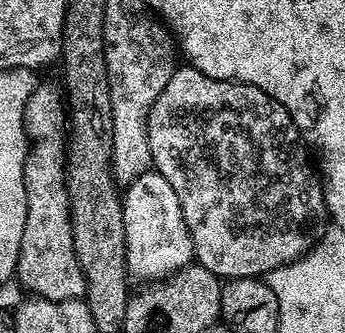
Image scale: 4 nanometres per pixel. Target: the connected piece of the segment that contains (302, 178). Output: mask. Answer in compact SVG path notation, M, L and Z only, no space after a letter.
M190 65L176 66L173 77L169 77L169 85L165 85L165 89L161 89L161 97L157 97L157 101L153 101L153 105L149 109L147 136L151 150L151 167L158 171L161 177L165 177L165 181L169 181L169 185L173 189L173 193L177 193L183 220L193 241L194 262L198 266L209 269L209 273L219 276L220 280L254 279L266 276L267 272L286 263L292 263L295 259L300 259L302 255L307 254L318 243L323 232L327 230L329 216L323 196L323 185L312 160L311 163L307 160L309 151L304 144L303 137L300 135L293 117L289 117L287 110L276 99L269 97L269 93L265 93L260 87L254 87L248 83L236 83L234 79L214 79Z

